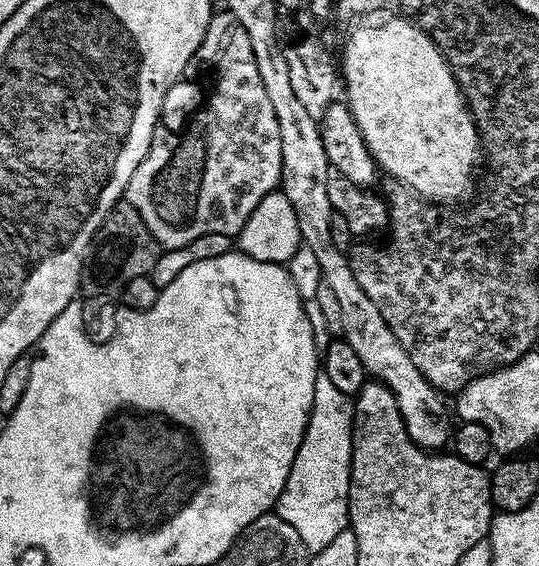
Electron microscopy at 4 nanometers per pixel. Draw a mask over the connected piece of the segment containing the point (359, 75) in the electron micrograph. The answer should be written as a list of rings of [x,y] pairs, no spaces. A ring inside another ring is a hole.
[[[388,17],[385,23],[380,23],[377,27],[356,27],[348,35],[348,40],[344,43],[344,60],[339,60],[338,67],[342,72],[342,91],[348,94],[346,104],[354,121],[365,139],[365,145],[375,159],[379,170],[383,172],[389,180],[402,183],[416,192],[421,199],[437,205],[456,205],[459,199],[464,199],[472,191],[472,174],[476,171],[476,162],[481,162],[482,148],[480,137],[476,133],[476,122],[472,120],[471,113],[468,112],[468,104],[464,101],[464,95],[460,92],[460,87],[456,84],[456,79],[452,75],[452,69],[444,60],[444,54],[436,48],[436,42],[431,39],[426,32],[415,22],[404,17]]]

